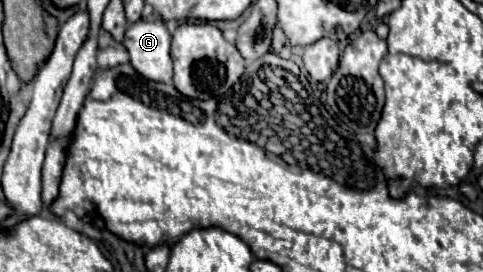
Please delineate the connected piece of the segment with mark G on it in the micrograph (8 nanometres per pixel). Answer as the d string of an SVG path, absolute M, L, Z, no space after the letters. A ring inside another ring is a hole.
M138 20L130 24L124 46L136 72L154 82L172 82L170 40L170 32L162 20Z

